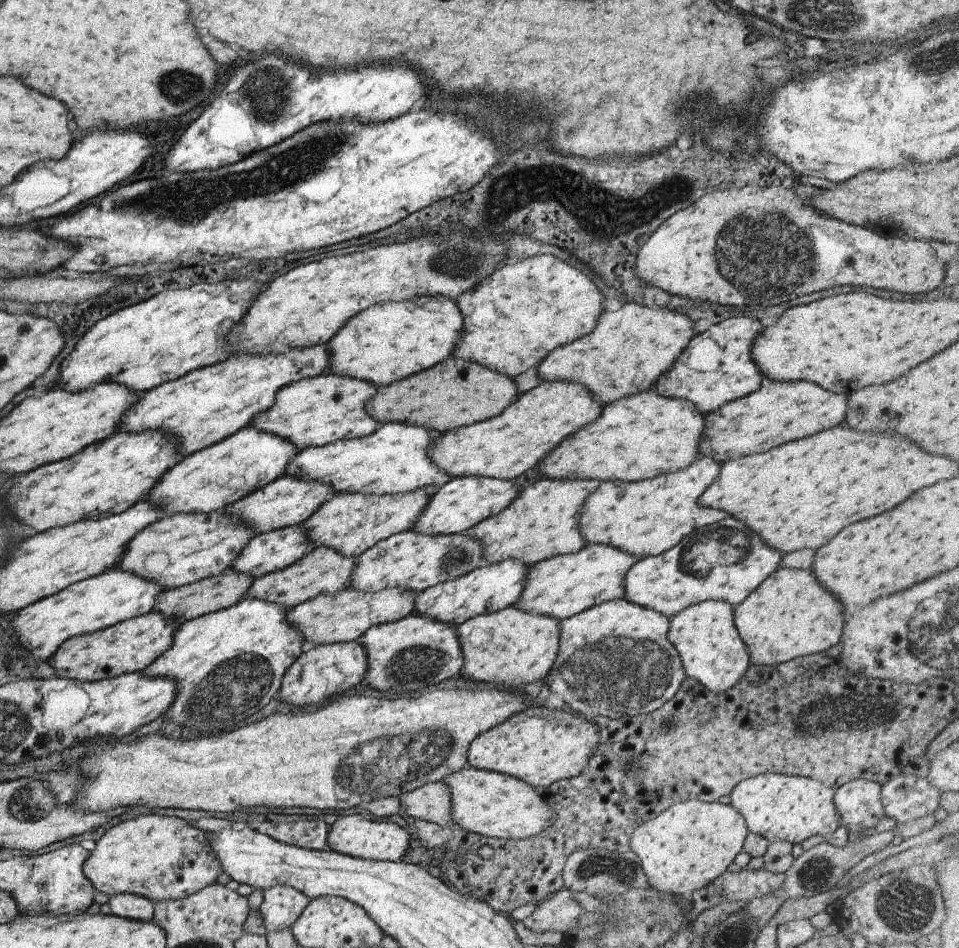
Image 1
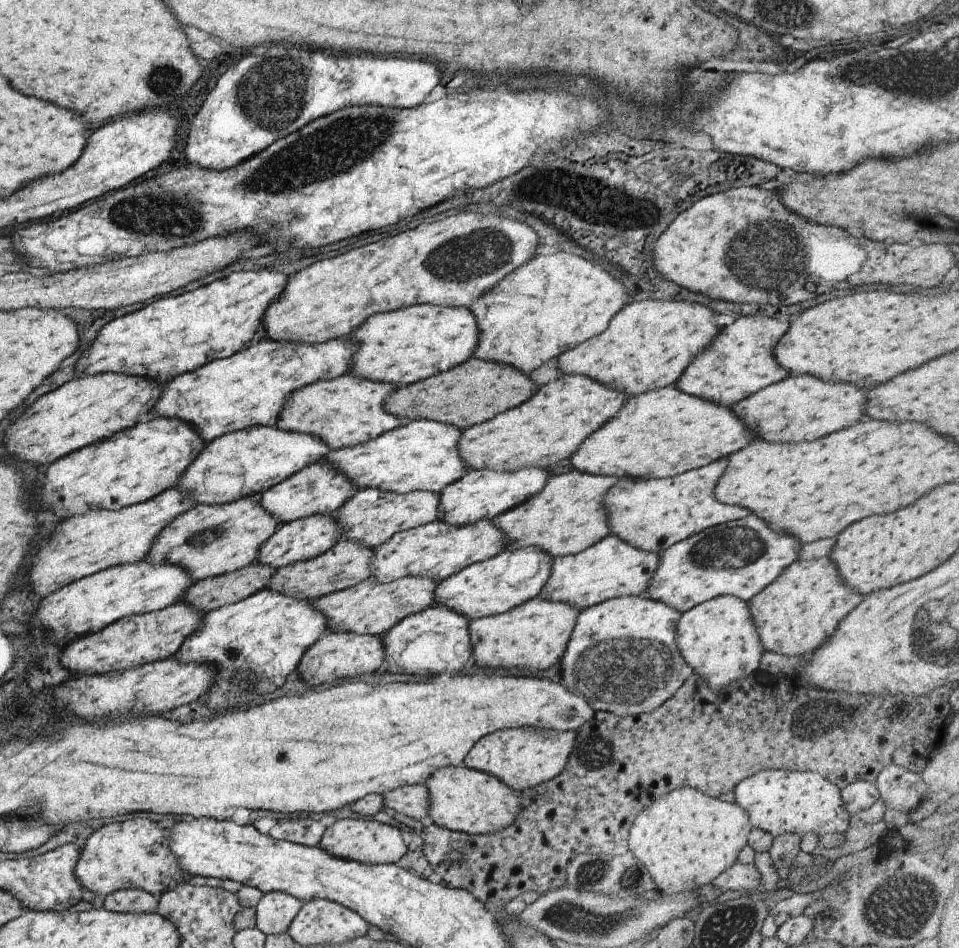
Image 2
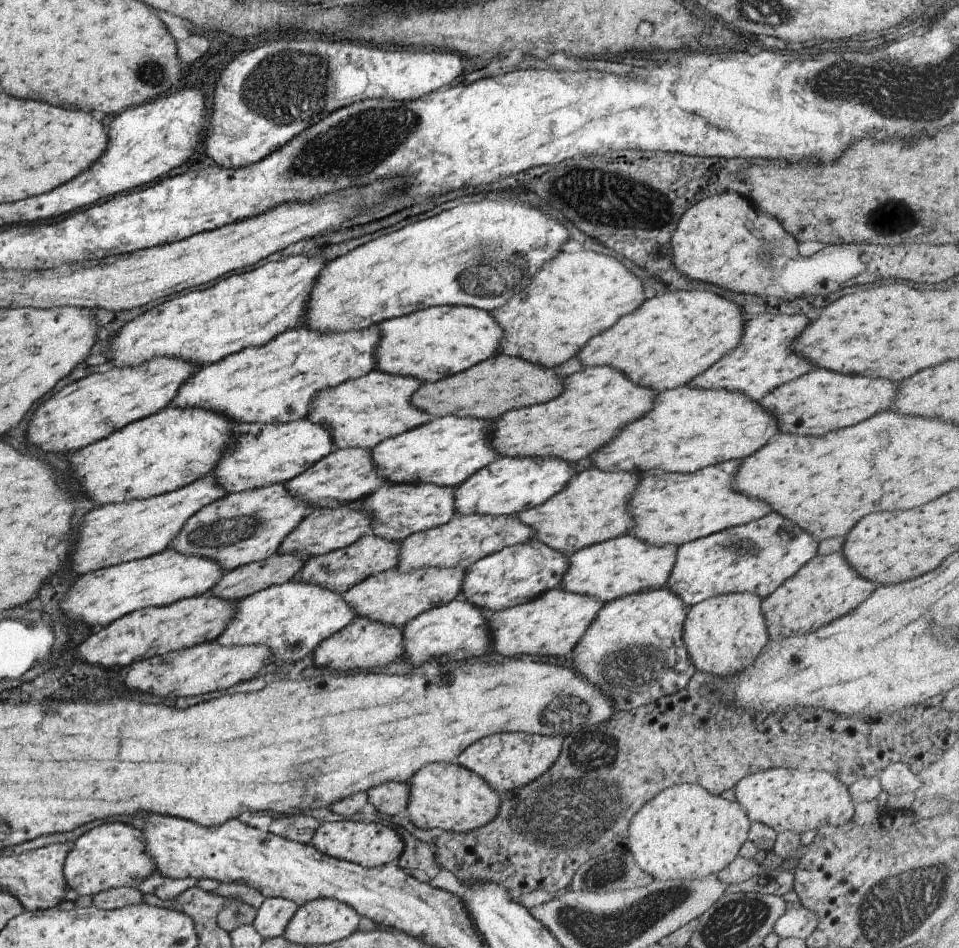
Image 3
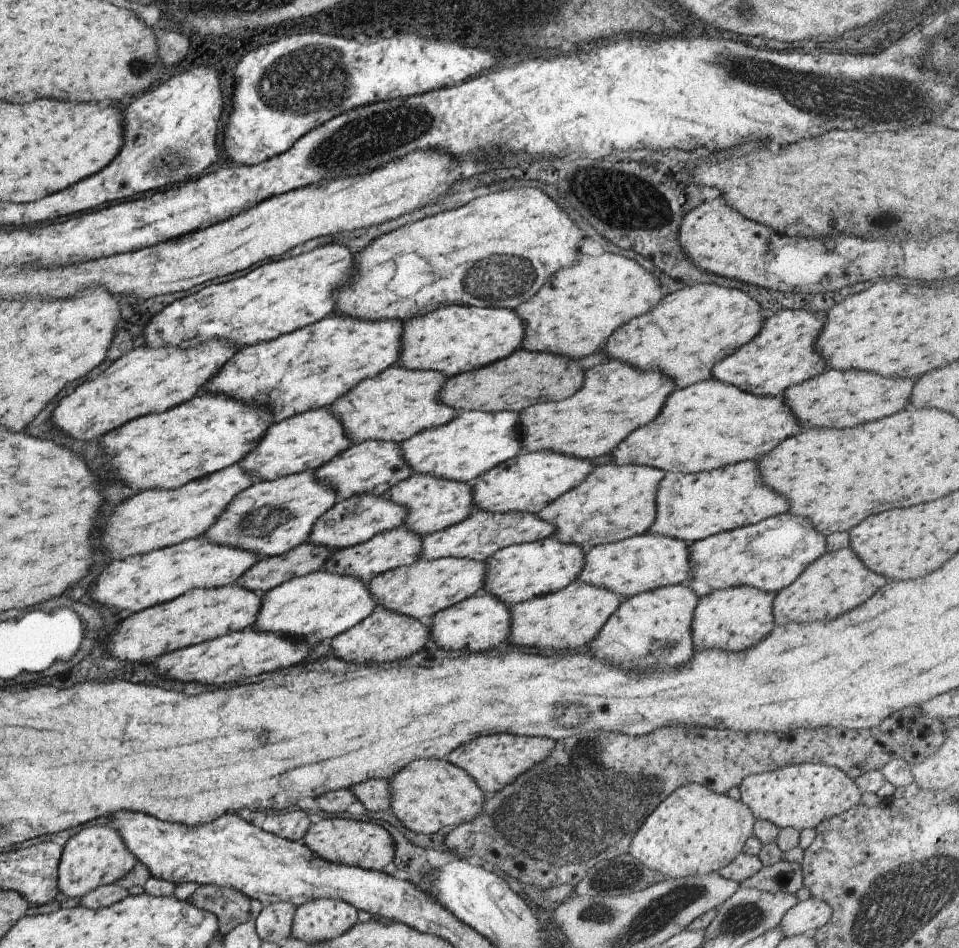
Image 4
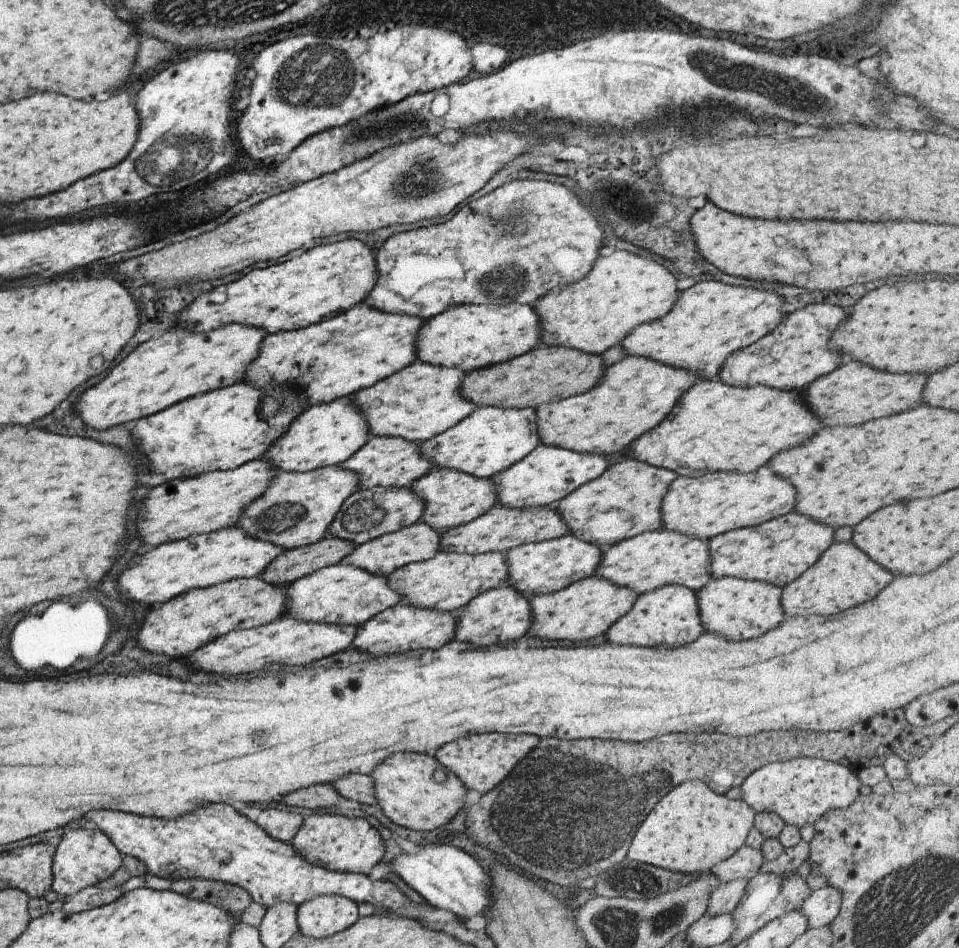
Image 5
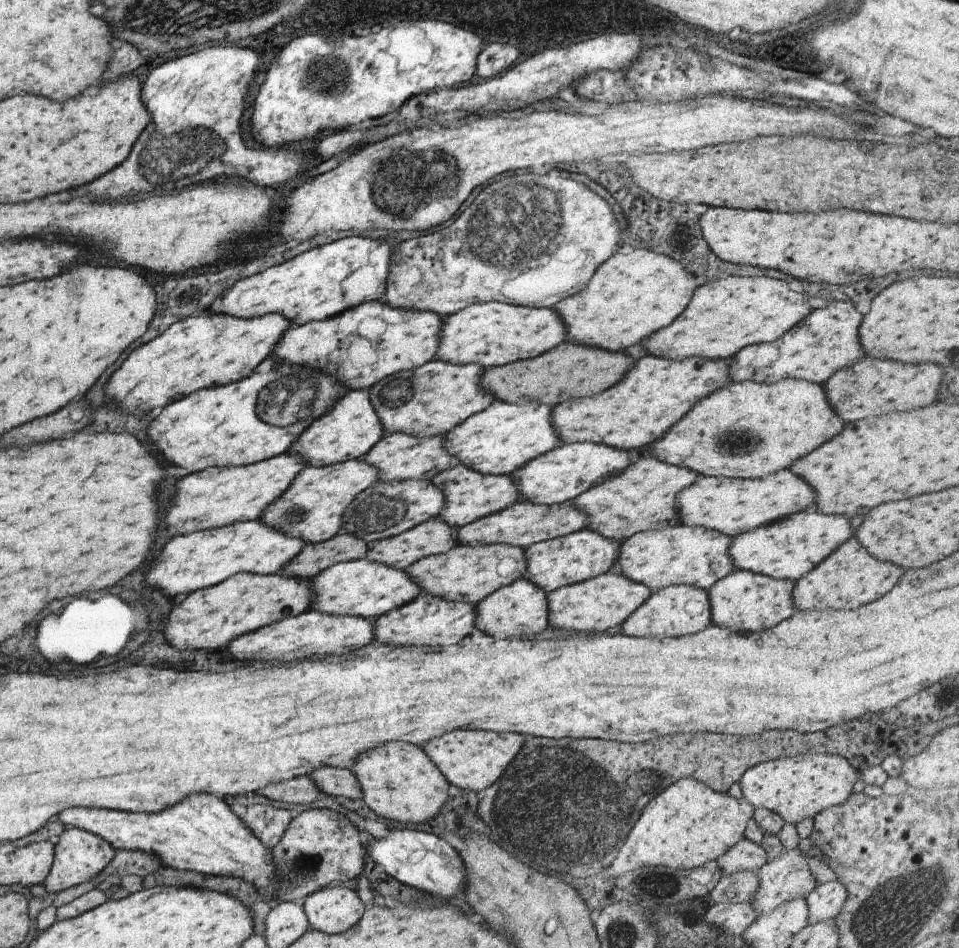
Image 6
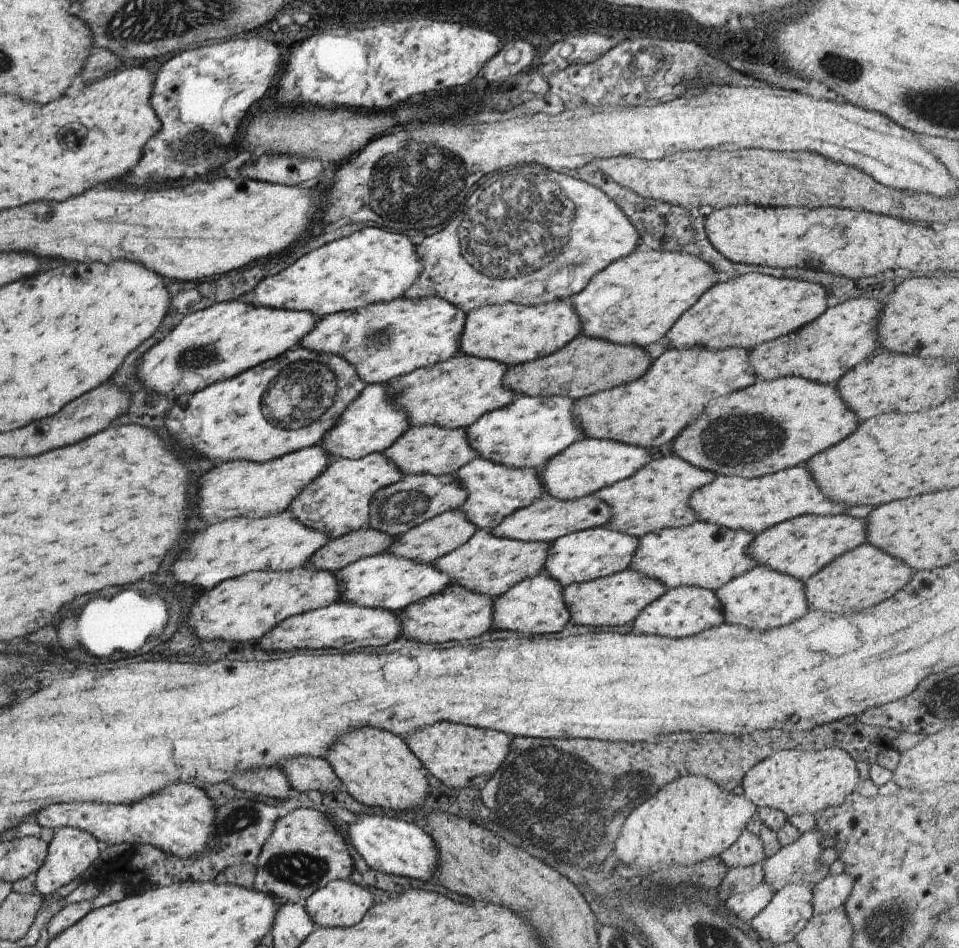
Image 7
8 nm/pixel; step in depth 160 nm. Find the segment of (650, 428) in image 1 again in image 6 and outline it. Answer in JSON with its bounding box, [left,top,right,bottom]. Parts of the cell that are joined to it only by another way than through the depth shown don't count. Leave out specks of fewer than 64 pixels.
[649,379,843,479]

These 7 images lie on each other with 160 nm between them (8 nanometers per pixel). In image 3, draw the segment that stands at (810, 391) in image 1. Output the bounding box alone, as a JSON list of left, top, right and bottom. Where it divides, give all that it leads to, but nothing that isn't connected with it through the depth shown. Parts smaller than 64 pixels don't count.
[756,368,895,437]

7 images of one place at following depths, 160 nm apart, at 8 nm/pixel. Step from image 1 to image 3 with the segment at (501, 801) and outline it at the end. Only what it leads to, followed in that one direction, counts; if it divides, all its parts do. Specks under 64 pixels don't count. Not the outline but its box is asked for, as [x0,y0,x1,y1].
[405,763,500,833]

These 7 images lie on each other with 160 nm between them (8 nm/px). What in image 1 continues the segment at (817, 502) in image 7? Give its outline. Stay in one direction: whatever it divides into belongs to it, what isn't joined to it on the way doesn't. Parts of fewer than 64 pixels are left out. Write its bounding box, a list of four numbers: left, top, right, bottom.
[578,456,726,560]

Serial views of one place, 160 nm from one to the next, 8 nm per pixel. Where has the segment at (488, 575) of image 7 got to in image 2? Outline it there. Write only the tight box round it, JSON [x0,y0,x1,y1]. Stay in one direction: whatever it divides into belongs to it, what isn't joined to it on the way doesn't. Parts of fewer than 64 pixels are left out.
[312,575,438,637]

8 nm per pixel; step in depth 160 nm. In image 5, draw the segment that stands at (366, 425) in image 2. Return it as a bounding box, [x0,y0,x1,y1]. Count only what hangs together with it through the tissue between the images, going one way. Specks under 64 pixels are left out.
[350,360,475,444]

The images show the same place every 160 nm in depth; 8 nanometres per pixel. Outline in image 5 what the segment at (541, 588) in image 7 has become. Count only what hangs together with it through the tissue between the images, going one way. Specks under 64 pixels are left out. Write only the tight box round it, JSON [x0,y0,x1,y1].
[450,584,530,646]

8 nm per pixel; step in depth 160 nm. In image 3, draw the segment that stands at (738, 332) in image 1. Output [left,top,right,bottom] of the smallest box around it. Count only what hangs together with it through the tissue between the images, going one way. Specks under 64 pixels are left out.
[687,313,811,402]

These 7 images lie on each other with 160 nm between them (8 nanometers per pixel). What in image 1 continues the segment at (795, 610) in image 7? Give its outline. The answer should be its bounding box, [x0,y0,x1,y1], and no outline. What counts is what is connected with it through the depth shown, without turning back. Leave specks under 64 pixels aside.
[667,601,751,692]

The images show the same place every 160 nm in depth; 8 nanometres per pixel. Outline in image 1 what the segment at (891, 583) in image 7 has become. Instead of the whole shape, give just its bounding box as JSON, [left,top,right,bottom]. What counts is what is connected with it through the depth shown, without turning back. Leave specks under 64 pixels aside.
[732,568,845,665]

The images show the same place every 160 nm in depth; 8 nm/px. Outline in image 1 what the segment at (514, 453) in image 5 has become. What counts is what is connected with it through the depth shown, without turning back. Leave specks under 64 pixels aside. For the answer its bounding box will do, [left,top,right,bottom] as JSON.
[284,423,449,495]

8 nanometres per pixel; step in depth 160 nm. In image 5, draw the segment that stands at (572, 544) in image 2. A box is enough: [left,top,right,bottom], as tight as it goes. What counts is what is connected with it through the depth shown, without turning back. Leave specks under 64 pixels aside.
[553,459,676,549]

